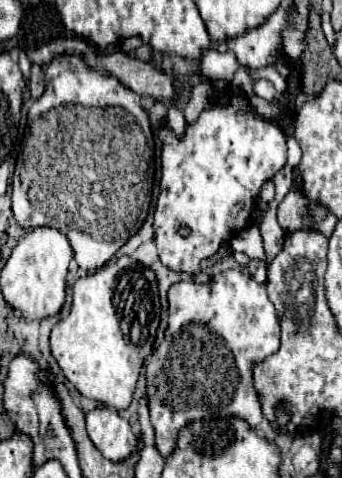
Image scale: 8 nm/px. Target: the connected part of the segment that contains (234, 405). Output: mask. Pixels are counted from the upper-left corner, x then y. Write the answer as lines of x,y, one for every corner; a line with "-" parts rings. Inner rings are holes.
228,269
216,275
210,283
178,281
168,289
168,327
164,341
152,353
146,365
150,423
154,427
154,443
162,457
174,453
178,443
178,431
186,423
198,419
222,419
238,417
250,427
256,427
264,415
254,391
252,367
274,355
280,347
280,323
276,307
266,295
266,283
256,283
248,269

